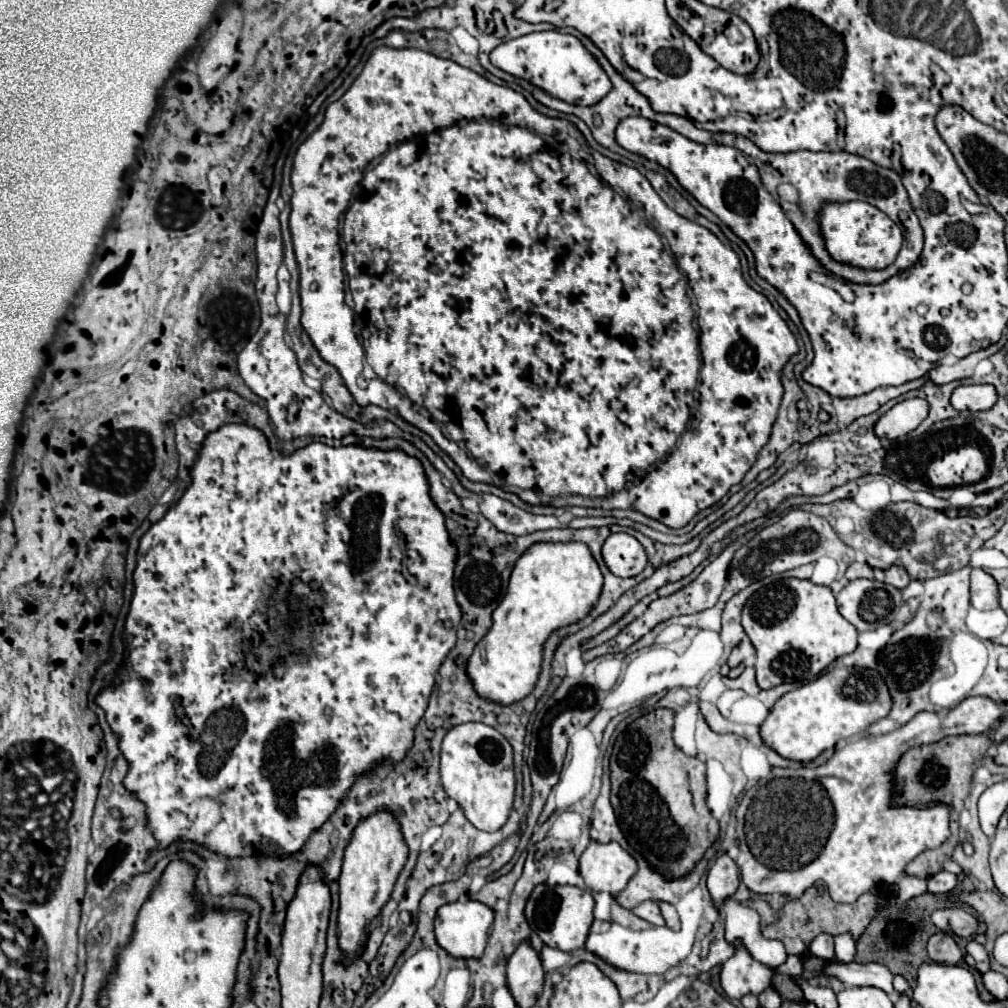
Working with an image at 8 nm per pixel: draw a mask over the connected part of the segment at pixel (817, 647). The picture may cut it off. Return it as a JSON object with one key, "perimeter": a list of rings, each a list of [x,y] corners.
{"perimeter":[[[796,577],[772,581],[752,593],[742,611],[742,627],[756,647],[756,681],[762,689],[770,689],[780,683],[808,683],[816,679],[836,657],[852,653],[858,645],[858,631],[840,615],[832,589]]]}

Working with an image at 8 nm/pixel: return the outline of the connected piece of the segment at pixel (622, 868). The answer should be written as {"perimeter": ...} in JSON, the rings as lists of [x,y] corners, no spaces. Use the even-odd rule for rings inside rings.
{"perimeter":[[[592,841],[580,857],[580,875],[590,891],[618,895],[638,871],[636,859],[616,841]]]}

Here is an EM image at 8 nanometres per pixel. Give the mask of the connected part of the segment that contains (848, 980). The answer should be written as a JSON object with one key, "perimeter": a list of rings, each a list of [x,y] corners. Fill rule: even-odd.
{"perimeter":[[[836,957],[826,961],[824,973],[830,977],[836,977],[842,981],[846,987],[862,987],[862,985],[872,985],[880,987],[886,993],[892,993],[892,973],[880,965],[880,963],[840,963]]]}

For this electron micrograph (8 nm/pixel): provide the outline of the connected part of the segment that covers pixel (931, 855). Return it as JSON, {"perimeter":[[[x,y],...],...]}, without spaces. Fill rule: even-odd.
{"perimeter":[[[950,819],[950,831],[952,831],[952,835],[940,847],[920,853],[910,863],[912,867],[906,867],[906,873],[916,875],[916,877],[926,877],[926,875],[934,875],[934,873],[942,871],[942,863],[952,857],[952,851],[954,851],[956,843],[958,843],[958,833],[960,833],[958,819]]]}

